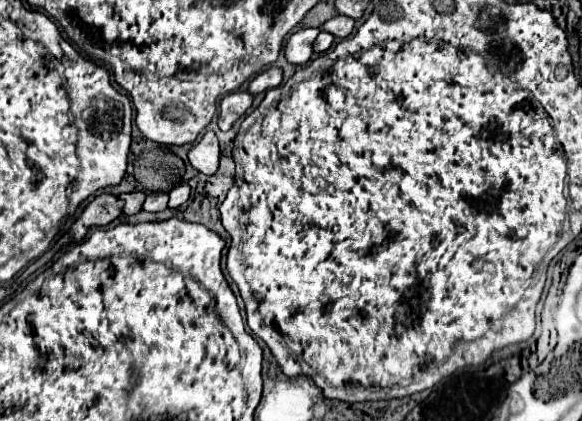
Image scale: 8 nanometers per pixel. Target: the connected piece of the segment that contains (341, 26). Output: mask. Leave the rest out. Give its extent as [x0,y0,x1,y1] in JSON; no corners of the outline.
[321,16,355,38]

